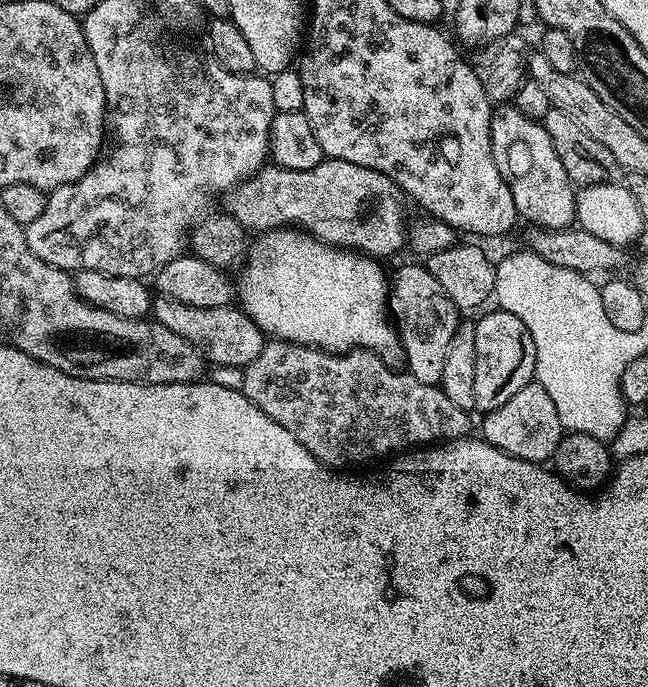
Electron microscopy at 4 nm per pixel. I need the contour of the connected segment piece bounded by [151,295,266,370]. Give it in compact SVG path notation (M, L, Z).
M157 295L152 301L151 315L156 323L166 326L166 330L174 330L178 338L186 338L209 365L217 364L220 368L247 368L258 354L262 354L266 343L262 329L239 306L186 306Z

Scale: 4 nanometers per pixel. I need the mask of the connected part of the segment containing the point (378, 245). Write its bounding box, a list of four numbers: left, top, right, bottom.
[222,158,406,258]

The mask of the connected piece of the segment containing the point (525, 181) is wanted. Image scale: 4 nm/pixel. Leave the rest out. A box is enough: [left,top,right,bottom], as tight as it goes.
[492,106,576,230]

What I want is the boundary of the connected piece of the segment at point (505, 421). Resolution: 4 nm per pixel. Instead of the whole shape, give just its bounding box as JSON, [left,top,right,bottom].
[479,382,566,465]

